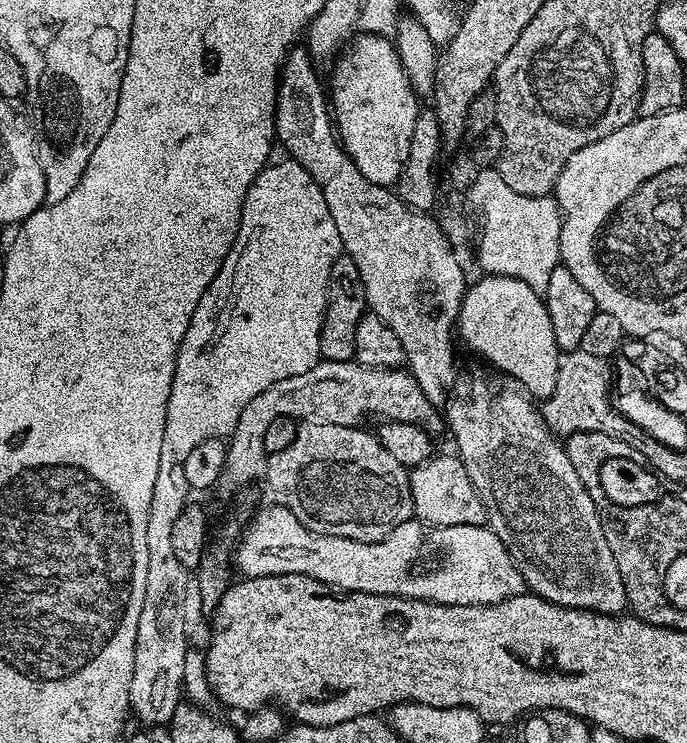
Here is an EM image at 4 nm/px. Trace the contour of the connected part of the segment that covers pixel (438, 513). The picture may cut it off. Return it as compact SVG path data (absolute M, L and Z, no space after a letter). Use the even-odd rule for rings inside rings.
M433 455L425 464L411 469L408 481L412 487L412 507L415 515L423 523L442 526L474 526L484 524L486 513L480 495L474 490L474 482L470 482L470 474L466 474L466 466L459 455Z

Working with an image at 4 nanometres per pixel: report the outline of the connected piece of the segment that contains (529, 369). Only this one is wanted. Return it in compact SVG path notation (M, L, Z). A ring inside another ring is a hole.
M487 274L481 277L473 288L471 285L465 291L458 321L459 339L461 336L482 359L489 360L498 371L513 376L529 392L525 392L529 397L546 398L556 385L562 353L556 345L554 326L550 322L550 314L544 305L543 295L534 291L530 286L526 286L526 282L518 282L518 278Z

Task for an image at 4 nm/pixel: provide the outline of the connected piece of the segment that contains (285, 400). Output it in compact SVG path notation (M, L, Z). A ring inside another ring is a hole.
M317 360L316 365L306 374L294 374L274 382L270 390L262 390L250 402L238 418L238 426L230 434L226 466L220 475L219 491L236 492L251 480L265 475L270 453L264 449L266 426L274 418L286 418L304 422L311 418L317 424L337 424L356 426L361 423L360 416L381 416L379 419L393 424L419 424L425 429L441 427L442 416L432 403L422 394L412 373L403 367L368 368L350 360Z

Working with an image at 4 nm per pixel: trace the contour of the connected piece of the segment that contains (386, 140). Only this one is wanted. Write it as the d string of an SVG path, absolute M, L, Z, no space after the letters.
M360 34L339 53L335 64L332 90L330 86L330 108L334 113L339 139L348 146L356 144L356 152L351 153L351 158L362 169L367 180L385 186L395 185L403 172L407 154L410 153L415 122L422 111L421 101L411 88L396 45L384 34Z

